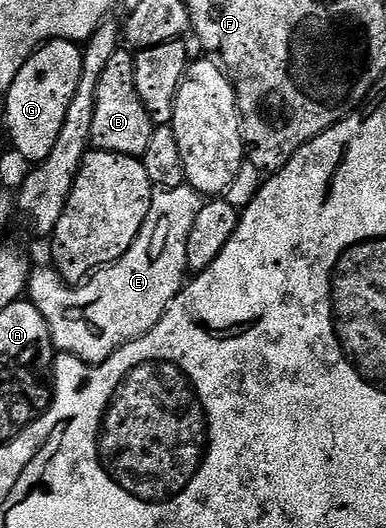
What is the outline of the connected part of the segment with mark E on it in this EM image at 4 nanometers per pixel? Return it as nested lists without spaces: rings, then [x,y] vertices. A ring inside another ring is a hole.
[[[183,184],[176,189],[155,189],[151,194],[149,215],[129,251],[114,265],[105,265],[102,269],[91,274],[82,283],[72,287],[64,281],[58,273],[32,272],[29,282],[29,300],[45,315],[45,323],[51,332],[52,346],[59,353],[71,353],[89,365],[99,365],[113,351],[117,351],[125,343],[137,340],[148,333],[165,315],[169,303],[173,303],[175,296],[183,290],[187,272],[187,240],[189,231],[193,231],[193,219],[197,219],[197,211],[201,211],[204,198]]]

